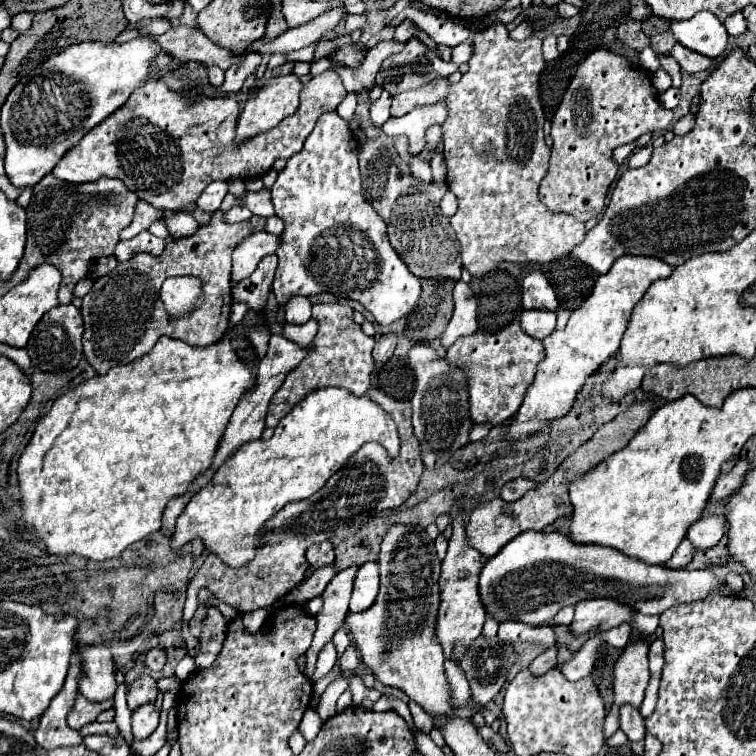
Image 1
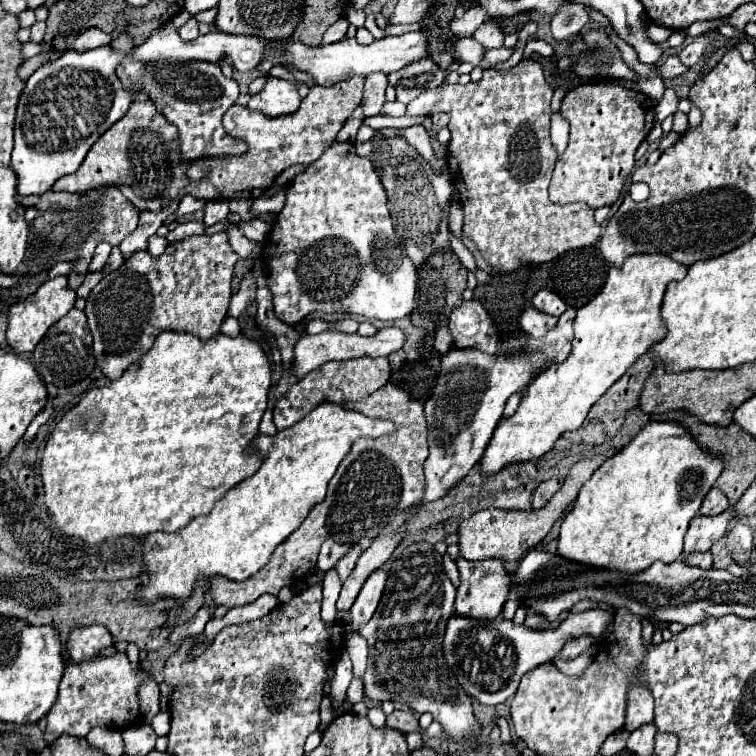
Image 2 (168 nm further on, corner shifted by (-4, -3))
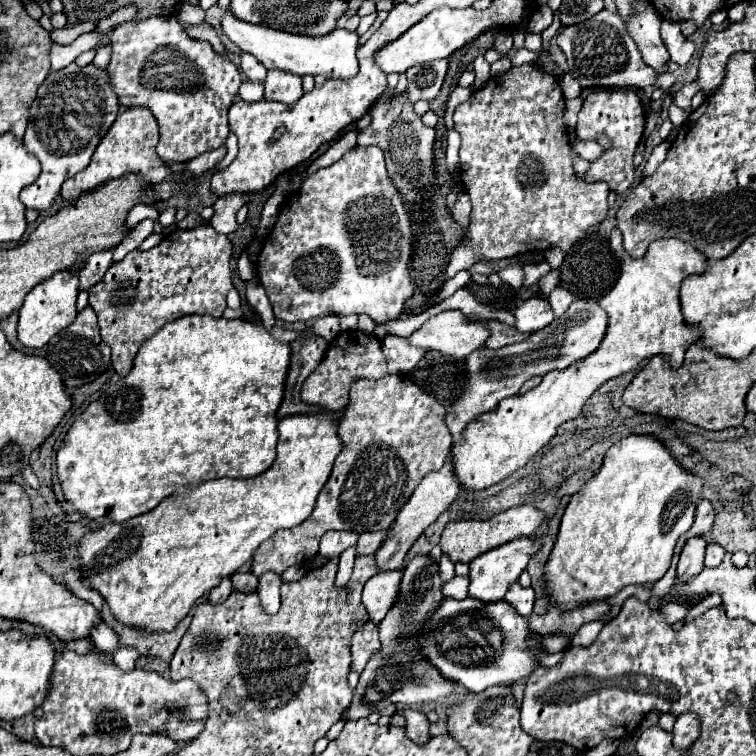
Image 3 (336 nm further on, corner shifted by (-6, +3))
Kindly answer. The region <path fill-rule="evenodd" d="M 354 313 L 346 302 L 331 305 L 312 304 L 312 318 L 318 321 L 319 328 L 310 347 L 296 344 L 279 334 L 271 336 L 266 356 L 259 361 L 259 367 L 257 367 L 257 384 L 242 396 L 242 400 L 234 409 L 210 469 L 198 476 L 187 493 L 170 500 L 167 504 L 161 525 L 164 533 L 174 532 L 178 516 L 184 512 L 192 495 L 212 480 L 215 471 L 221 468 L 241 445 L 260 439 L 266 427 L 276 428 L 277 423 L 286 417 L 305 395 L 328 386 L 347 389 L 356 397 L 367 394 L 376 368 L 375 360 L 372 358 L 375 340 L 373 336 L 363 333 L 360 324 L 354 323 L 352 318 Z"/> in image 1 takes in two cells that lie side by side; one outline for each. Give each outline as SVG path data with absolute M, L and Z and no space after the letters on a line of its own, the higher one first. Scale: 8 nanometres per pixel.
M346 302L331 305L312 304L312 318L318 321L318 333L302 364L289 373L270 401L265 420L267 427L276 428L277 423L288 415L296 403L305 395L321 387L347 389L356 397L367 394L376 368L375 360L372 358L375 340L373 336L363 333L360 324L354 323L352 318L354 313Z
M279 334L271 336L266 356L259 361L259 367L257 367L257 384L255 384L255 387L252 388L250 392L247 392L246 395L242 396L242 400L234 409L234 414L231 415L230 421L227 423L226 429L223 432L221 443L219 443L217 452L215 452L210 469L208 469L206 473L198 476L194 483L191 484L191 487L189 487L187 493L183 494L182 497L170 500L167 504L166 510L163 512L161 525L161 530L164 531L164 533L170 534L171 532L174 532L178 516L184 512L184 508L192 498L192 495L195 495L197 491L200 491L202 487L212 480L215 471L221 468L223 463L227 461L241 445L260 439L263 433L262 431L267 427L265 425L265 420L268 414L270 401L273 399L274 394L279 391L280 386L284 383L289 373L295 371L295 368L299 367L299 364L302 364L302 360L304 360L306 354L309 353L309 348L309 346L296 344L294 341L291 341L291 339Z

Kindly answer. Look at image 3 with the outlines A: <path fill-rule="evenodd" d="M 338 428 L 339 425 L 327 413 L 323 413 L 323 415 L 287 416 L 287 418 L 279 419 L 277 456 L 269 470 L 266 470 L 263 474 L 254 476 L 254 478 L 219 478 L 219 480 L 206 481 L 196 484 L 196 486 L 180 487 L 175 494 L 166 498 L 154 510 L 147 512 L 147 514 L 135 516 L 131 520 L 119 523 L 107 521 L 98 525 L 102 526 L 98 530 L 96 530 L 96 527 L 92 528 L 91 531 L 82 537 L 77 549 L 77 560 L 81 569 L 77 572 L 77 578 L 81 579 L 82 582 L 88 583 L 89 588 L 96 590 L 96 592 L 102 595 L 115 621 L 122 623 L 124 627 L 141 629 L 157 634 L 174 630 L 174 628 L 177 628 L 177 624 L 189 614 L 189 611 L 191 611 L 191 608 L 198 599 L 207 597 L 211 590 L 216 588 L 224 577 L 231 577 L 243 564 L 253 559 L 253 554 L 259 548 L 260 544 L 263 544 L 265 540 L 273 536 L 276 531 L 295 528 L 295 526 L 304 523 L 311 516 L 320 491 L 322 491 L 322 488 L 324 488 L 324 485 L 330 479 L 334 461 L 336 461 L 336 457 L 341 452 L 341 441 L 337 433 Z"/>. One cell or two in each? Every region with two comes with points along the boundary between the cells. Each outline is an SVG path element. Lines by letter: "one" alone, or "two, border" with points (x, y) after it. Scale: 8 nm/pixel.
A: one

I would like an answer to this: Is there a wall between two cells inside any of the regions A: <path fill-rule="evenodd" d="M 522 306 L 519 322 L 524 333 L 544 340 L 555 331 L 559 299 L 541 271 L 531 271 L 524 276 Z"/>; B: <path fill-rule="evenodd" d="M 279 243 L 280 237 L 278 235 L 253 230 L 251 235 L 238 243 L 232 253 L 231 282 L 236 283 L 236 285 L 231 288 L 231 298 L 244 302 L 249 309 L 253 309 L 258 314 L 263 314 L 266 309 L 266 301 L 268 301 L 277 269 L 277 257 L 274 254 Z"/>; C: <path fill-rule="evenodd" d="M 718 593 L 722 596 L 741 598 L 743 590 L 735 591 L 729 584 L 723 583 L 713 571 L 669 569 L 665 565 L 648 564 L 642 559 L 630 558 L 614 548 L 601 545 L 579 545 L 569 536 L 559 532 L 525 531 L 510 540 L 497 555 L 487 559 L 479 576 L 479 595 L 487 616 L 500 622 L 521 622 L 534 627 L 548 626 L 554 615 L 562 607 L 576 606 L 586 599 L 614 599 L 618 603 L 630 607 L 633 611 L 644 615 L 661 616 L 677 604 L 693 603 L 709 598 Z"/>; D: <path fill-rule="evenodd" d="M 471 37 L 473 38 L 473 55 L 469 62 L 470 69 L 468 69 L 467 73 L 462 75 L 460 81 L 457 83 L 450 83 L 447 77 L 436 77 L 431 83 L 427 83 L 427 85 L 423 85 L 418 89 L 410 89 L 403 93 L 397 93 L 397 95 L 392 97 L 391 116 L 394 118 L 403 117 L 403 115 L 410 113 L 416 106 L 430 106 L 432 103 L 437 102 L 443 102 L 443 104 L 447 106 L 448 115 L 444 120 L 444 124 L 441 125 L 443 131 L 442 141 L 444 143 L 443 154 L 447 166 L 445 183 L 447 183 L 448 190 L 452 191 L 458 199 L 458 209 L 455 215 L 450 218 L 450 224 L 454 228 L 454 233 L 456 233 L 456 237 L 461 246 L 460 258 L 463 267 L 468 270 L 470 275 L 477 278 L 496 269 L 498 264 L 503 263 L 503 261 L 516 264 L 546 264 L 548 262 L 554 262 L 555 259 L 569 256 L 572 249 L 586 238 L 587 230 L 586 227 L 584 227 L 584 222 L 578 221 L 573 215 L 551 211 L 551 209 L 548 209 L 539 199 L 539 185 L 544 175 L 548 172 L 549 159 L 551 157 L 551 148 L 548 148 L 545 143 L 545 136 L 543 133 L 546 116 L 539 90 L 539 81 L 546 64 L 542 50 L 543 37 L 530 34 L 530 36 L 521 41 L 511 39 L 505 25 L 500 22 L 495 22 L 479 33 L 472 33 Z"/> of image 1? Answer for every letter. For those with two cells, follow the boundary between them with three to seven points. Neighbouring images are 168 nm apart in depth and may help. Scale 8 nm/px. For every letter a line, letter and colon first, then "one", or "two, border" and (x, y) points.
A: two, border (523, 310), (545, 309), (556, 311)
B: two, border (273, 255), (264, 256), (255, 268), (236, 284)
C: one
D: one

